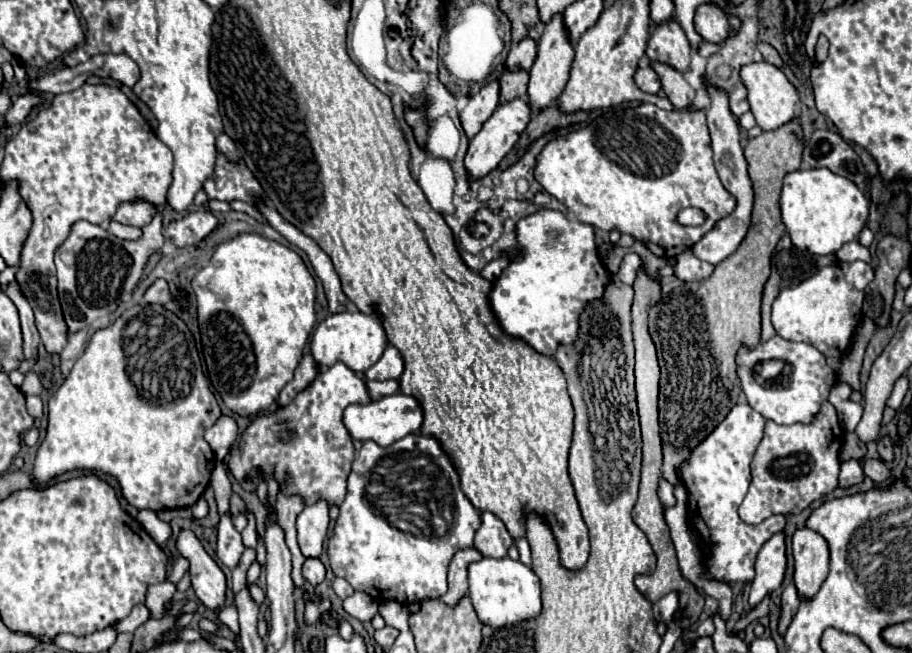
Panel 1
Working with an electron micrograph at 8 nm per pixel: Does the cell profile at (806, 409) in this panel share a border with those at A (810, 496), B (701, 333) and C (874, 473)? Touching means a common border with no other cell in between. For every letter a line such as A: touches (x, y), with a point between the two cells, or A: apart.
A: touches (798, 422)
B: touches (736, 364)
C: apart

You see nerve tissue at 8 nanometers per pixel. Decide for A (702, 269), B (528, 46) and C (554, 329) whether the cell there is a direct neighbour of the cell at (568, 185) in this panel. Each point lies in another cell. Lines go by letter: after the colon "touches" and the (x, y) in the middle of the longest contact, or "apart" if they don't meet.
A: touches (682, 252)
B: apart
C: touches (581, 221)

